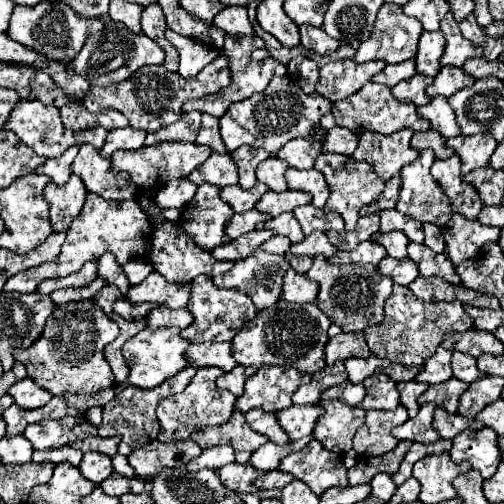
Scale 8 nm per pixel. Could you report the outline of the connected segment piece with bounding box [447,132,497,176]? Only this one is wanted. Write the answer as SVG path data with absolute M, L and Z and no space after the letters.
M485 132L485 134L473 134L473 136L455 136L447 140L447 146L455 150L455 154L461 158L461 174L469 174L475 168L487 166L491 154L497 148L497 140Z

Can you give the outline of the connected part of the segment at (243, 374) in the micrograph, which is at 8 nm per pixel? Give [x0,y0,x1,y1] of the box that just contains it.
[217,366,257,398]

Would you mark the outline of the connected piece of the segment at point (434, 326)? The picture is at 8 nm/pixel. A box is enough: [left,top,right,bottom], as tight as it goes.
[365,284,473,366]

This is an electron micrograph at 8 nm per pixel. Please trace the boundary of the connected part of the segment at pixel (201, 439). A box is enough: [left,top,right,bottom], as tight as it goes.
[191,410,267,464]

